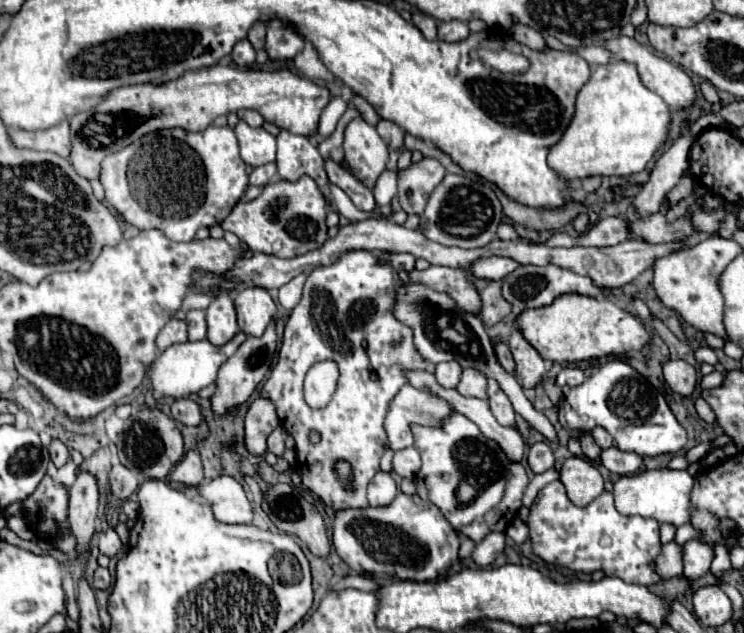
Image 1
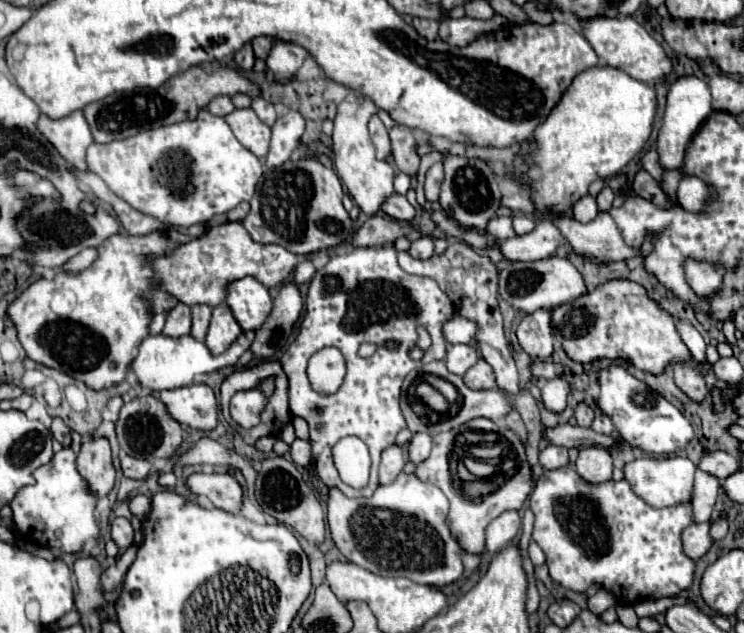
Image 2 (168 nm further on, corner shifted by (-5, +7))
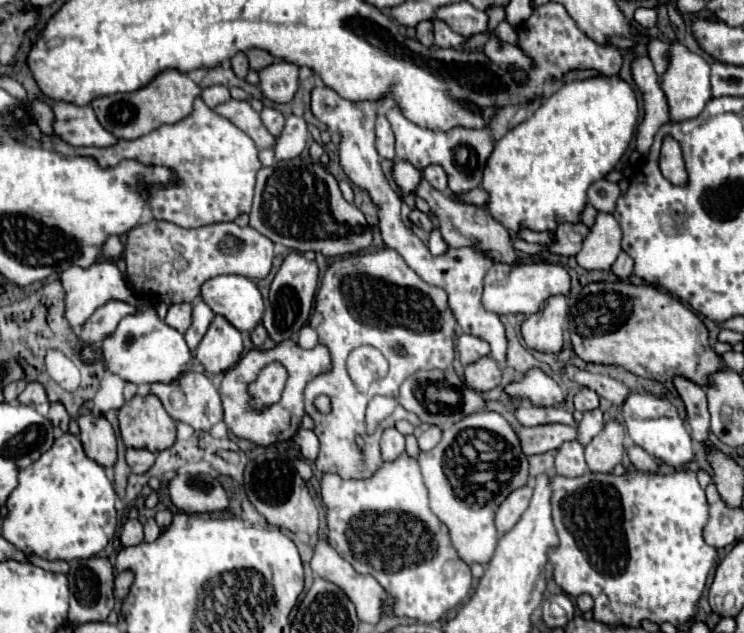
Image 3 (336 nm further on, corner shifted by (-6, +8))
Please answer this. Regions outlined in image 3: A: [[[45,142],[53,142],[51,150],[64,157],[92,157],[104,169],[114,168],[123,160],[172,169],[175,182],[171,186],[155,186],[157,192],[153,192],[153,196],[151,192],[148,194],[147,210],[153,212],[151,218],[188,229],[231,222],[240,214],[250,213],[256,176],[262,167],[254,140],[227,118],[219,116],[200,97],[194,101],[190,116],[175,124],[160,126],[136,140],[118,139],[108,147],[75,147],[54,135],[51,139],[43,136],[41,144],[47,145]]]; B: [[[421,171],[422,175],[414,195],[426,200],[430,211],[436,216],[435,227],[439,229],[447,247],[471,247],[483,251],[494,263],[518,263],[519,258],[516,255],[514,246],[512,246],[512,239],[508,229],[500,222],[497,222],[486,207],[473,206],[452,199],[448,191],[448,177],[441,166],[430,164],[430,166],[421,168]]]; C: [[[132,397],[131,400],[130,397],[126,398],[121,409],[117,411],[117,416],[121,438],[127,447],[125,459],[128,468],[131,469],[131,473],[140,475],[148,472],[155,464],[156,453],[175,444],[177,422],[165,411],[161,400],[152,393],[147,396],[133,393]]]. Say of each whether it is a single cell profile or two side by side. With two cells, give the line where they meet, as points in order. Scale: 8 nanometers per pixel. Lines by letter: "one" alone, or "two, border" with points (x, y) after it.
A: one
B: two, border (422, 175), (436, 189), (448, 194)
C: two, border (127, 447), (144, 448), (155, 453)

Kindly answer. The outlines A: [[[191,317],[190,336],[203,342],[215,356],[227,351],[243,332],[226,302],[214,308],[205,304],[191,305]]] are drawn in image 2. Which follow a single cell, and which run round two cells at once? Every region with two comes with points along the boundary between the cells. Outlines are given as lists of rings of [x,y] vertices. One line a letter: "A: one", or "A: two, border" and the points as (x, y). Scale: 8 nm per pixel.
A: two, border (213, 308), (209, 325), (203, 342)

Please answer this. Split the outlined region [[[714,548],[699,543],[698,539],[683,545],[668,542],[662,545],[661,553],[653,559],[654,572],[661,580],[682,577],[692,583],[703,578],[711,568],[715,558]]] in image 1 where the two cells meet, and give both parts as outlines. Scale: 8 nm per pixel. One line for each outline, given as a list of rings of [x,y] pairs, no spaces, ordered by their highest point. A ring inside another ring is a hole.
[[[698,539],[685,542],[682,545],[682,579],[692,583],[703,578],[711,568],[713,558],[715,558],[714,548],[707,544],[699,543]]]
[[[668,542],[662,545],[661,553],[653,559],[654,572],[661,580],[669,580],[674,577],[682,577],[682,545]]]

